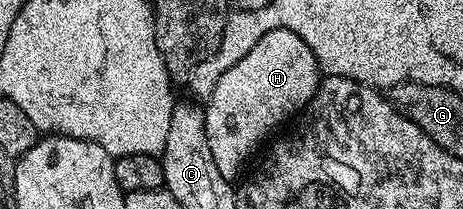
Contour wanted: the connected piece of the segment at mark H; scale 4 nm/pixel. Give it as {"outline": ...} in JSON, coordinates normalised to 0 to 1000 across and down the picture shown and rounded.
{"outline":[[[590,139],[510,301],[510,321],[492,321],[484,359],[475,359],[475,397],[467,397],[467,435],[443,488],[445,622],[449,627],[449,722],[458,722],[458,761],[467,761],[467,818],[490,856],[505,842],[531,789],[531,766],[557,713],[557,689],[590,627],[598,598],[609,598],[626,555],[650,545],[665,488],[678,469],[687,431],[691,335],[683,301],[683,263],[674,263],[674,225],[639,167],[639,148]]]}

